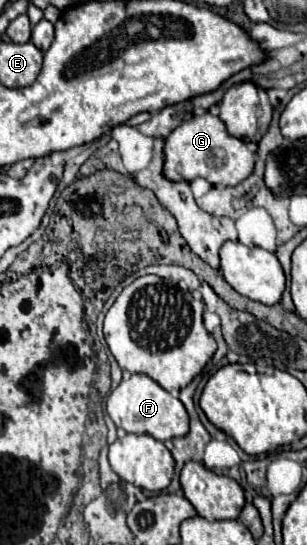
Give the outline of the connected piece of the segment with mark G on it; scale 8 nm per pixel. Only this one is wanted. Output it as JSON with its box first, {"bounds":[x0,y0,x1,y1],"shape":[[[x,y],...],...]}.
{"bounds":[163,111,255,185],"shape":[[[209,111],[201,117],[191,117],[171,131],[163,147],[163,175],[169,181],[191,181],[195,177],[207,179],[211,185],[239,185],[251,175],[255,155],[241,139],[227,133],[223,121]]]}

